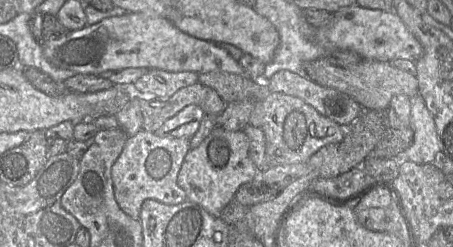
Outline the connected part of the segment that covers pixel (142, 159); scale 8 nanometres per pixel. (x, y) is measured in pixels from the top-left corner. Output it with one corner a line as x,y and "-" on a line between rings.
144,129
128,137
123,151
111,168
114,197
120,209
137,220
145,200
152,199
166,205
185,202
187,196
178,186
177,177
189,150
189,139
161,137

